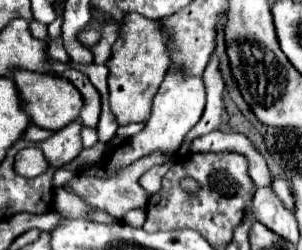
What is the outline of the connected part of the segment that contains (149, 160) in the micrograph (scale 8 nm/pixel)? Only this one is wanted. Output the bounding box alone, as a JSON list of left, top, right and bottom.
[70,152,176,218]

